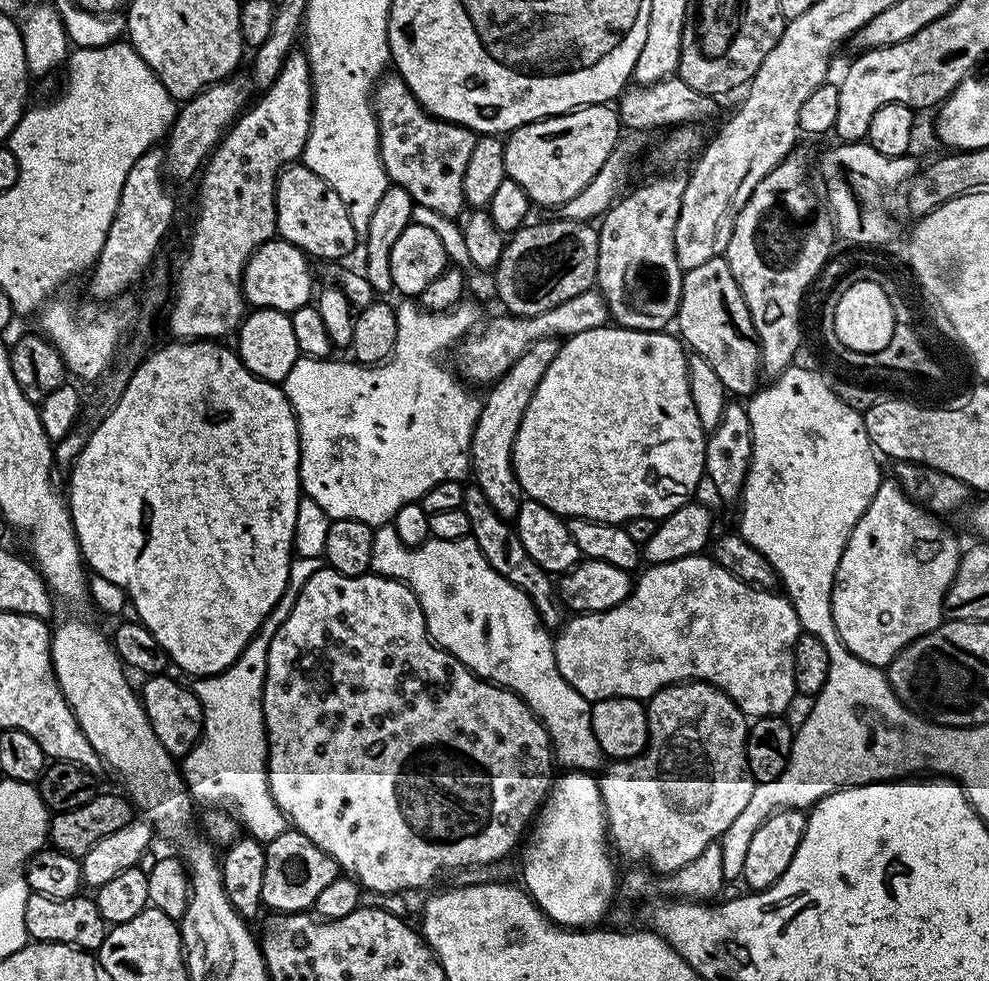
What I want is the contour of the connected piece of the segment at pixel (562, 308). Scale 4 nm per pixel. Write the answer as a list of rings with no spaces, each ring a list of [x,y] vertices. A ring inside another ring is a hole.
[[[599,290],[579,292],[561,299],[556,302],[560,304],[546,309],[545,312],[537,311],[531,316],[503,314],[504,316],[494,317],[481,332],[479,330],[469,332],[455,349],[455,352],[457,351],[455,367],[459,375],[473,385],[488,386],[496,381],[534,342],[567,338],[579,332],[605,327],[609,323],[610,305],[605,300],[604,293]]]

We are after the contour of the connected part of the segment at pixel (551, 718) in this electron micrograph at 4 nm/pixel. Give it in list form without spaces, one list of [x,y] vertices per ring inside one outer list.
[[[380,526],[374,531],[374,550],[370,554],[371,571],[378,576],[388,576],[407,584],[418,598],[424,611],[428,635],[439,648],[445,648],[450,655],[458,658],[481,680],[489,680],[499,688],[511,688],[521,696],[526,706],[538,717],[552,739],[552,755],[561,769],[595,773],[602,761],[598,738],[594,738],[592,725],[592,704],[558,670],[556,649],[549,629],[540,621],[532,600],[518,586],[514,586],[478,550],[470,538],[462,540],[433,540],[429,538],[416,548],[407,548],[391,526]]]

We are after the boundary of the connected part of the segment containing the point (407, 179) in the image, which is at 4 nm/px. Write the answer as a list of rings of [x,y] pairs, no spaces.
[[[385,75],[375,85],[374,95],[371,97],[372,111],[375,113],[377,130],[379,132],[380,156],[384,163],[385,174],[395,187],[406,190],[410,194],[413,205],[429,208],[437,217],[444,217],[455,221],[460,211],[465,211],[464,175],[466,166],[470,162],[470,154],[474,154],[477,133],[471,132],[461,124],[451,124],[449,120],[437,120],[425,112],[416,96],[406,86],[400,75]]]

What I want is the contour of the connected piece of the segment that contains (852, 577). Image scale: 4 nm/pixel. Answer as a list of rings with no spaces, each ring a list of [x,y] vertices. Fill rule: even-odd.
[[[892,478],[881,482],[870,506],[866,506],[862,518],[858,518],[834,574],[832,617],[846,650],[862,658],[862,662],[884,668],[907,644],[942,623],[944,596],[960,565],[962,544],[940,520],[943,519],[939,515],[911,500]]]

